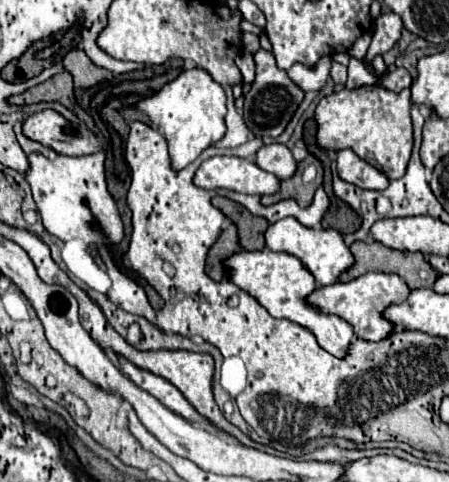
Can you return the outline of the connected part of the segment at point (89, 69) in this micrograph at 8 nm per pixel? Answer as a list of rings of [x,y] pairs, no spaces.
[[[73,49],[65,55],[63,59],[63,65],[65,69],[73,75],[75,79],[75,87],[93,87],[101,81],[107,81],[111,79],[111,71],[103,69],[103,67],[97,67],[87,55],[85,51],[81,49]]]

